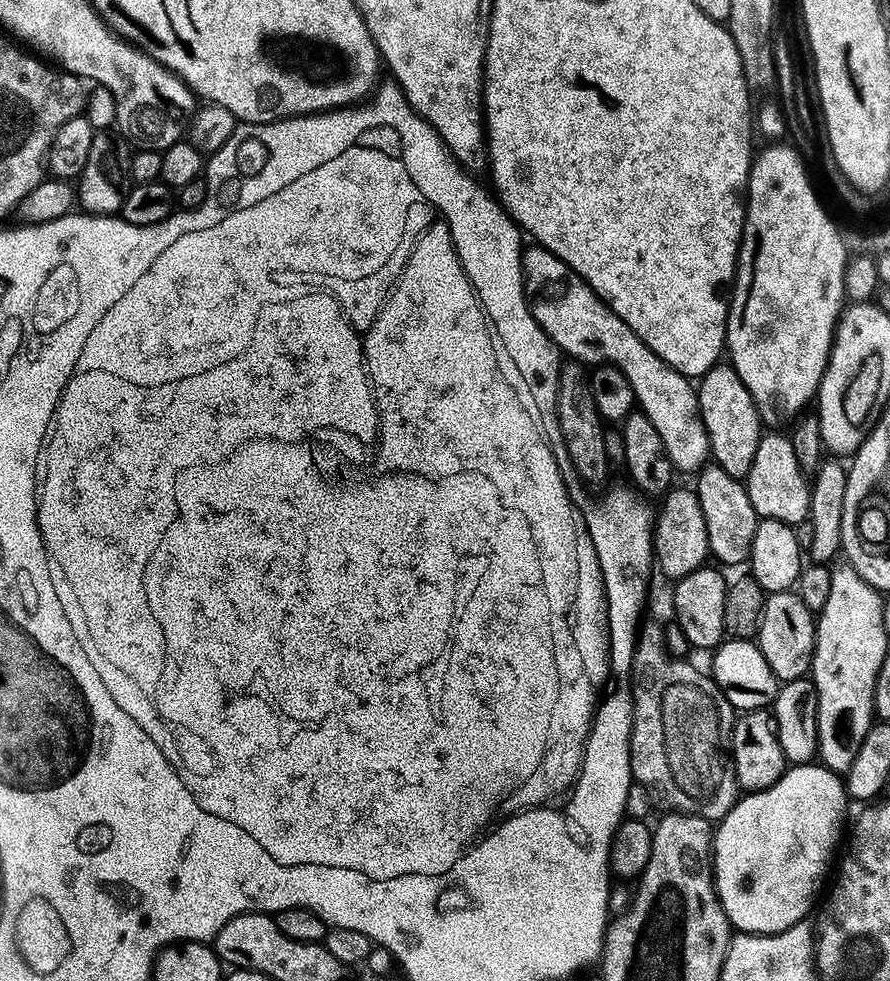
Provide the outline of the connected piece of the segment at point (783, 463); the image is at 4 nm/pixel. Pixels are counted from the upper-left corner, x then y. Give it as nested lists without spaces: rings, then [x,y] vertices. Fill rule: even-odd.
[[[768,432],[761,437],[744,485],[759,519],[782,521],[784,524],[795,526],[807,519],[811,489],[796,460],[789,437],[780,434],[782,433]]]

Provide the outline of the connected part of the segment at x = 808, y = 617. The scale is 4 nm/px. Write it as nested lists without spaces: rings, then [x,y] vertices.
[[[793,591],[769,593],[765,597],[756,643],[778,681],[803,679],[811,669],[813,647],[816,645],[814,614]]]

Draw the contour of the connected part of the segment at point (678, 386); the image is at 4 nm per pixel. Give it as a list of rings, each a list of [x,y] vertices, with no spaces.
[[[532,242],[529,245],[529,248],[527,245],[521,251],[520,265],[524,275],[524,301],[528,303],[528,313],[534,318],[534,322],[555,342],[565,357],[585,366],[611,366],[622,370],[626,382],[630,382],[639,411],[644,412],[646,418],[650,418],[651,424],[658,429],[662,446],[666,446],[666,454],[673,469],[677,473],[699,472],[709,463],[710,453],[706,426],[700,417],[700,403],[693,381],[662,362],[662,358],[658,358],[658,354],[654,354],[654,350],[650,350],[646,342],[642,342],[642,338],[638,338],[638,334],[634,334],[634,330],[630,330],[630,326],[626,326],[626,322],[622,322],[622,318],[618,318],[618,314],[614,314],[614,310],[610,310],[610,306],[602,298],[598,298],[598,294],[594,294],[591,286],[573,268],[566,266],[566,262],[562,262],[562,258],[550,254],[550,250],[538,243]]]

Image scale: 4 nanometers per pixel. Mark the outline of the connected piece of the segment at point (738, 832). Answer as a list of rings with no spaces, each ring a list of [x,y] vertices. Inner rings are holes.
[[[819,762],[791,765],[781,774],[778,782],[774,782],[769,788],[763,788],[757,792],[749,792],[737,799],[736,805],[715,825],[712,837],[712,879],[716,881],[716,896],[720,899],[722,910],[733,929],[753,934],[781,932],[790,926],[794,926],[800,920],[805,919],[809,915],[808,911],[810,911],[809,913],[813,911],[814,905],[817,903],[818,897],[825,887],[824,875],[827,874],[828,867],[830,867],[829,872],[833,867],[832,855],[835,854],[836,843],[840,840],[840,827],[844,824],[844,811],[847,810],[848,804],[850,805],[850,797],[846,791],[845,781],[837,773],[830,771]]]

